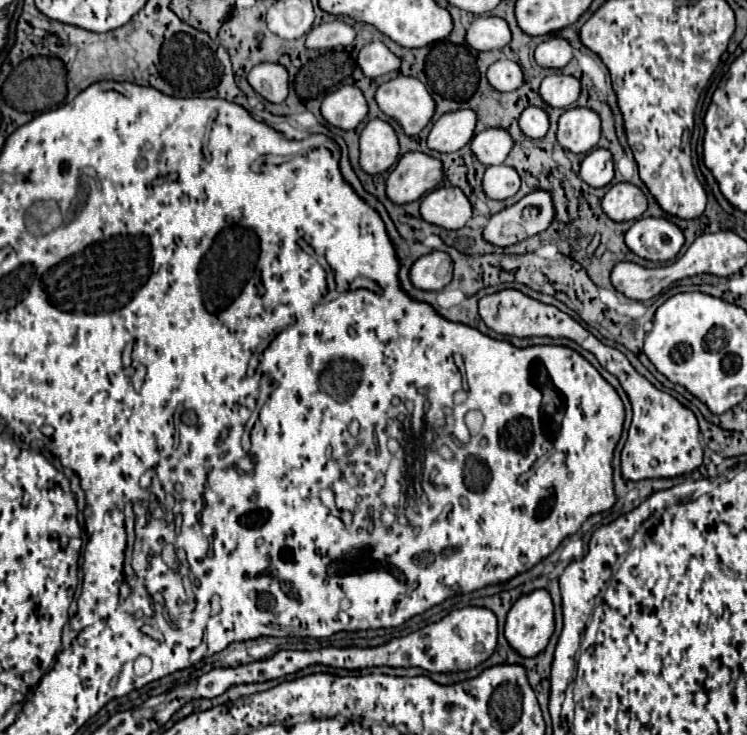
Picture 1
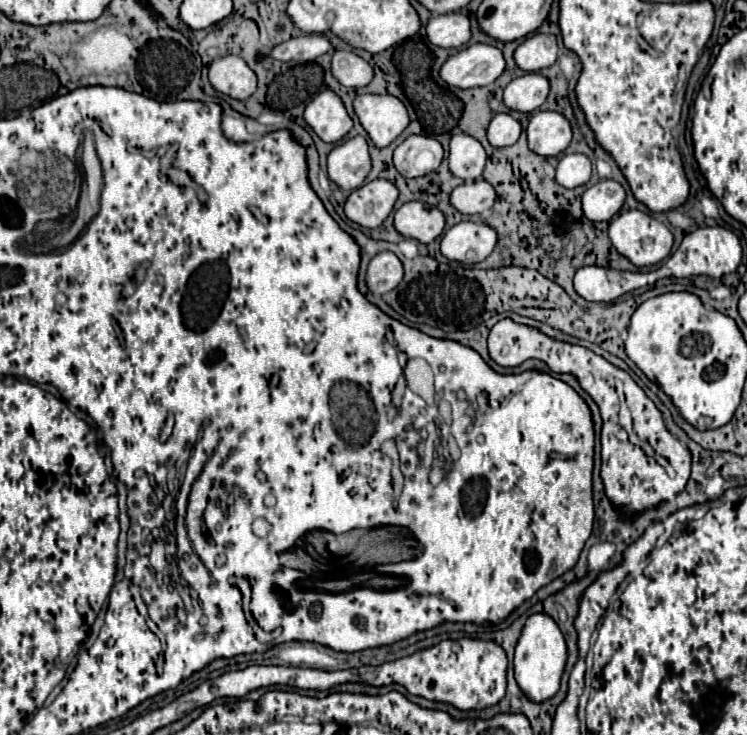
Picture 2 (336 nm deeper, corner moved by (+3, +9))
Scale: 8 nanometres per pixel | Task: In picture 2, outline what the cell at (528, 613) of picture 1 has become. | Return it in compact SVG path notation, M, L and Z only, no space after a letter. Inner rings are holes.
M546 612L528 616L514 652L514 674L522 692L534 702L544 702L546 698L552 698L560 688L564 664L566 664L566 642L558 624Z

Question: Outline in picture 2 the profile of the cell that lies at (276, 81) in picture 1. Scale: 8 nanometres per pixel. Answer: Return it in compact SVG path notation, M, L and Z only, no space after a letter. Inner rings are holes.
M238 56L218 58L210 64L210 82L212 86L238 100L250 98L258 88L258 78L254 70Z

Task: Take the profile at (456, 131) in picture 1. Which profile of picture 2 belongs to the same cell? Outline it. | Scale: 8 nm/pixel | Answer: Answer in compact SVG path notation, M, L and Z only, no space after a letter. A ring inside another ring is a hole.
M412 134L394 150L394 166L406 178L434 172L444 158L442 144L432 136Z

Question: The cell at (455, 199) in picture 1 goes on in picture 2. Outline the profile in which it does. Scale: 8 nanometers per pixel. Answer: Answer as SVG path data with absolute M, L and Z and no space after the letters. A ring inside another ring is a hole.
M414 200L414 202L406 202L402 208L396 210L394 226L402 236L416 238L428 244L444 232L446 216L436 206Z

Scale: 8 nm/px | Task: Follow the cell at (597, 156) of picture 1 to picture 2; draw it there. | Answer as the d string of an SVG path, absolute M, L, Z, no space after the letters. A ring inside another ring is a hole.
M576 152L566 154L560 158L560 164L556 168L556 182L564 188L578 188L586 184L592 176L592 162L588 156Z

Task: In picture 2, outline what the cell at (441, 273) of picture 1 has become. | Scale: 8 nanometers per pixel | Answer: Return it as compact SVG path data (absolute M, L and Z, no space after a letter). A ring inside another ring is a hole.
M380 252L368 264L368 286L374 296L394 290L404 278L404 266L394 252Z

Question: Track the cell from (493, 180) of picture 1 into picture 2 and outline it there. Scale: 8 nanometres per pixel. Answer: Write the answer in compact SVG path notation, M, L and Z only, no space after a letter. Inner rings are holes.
M466 180L452 192L452 206L462 214L482 214L496 200L496 190L488 180Z

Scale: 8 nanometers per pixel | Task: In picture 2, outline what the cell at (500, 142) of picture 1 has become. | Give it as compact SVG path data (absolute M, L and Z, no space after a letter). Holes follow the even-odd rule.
M454 134L450 140L450 172L460 180L478 180L486 164L486 150L470 134Z

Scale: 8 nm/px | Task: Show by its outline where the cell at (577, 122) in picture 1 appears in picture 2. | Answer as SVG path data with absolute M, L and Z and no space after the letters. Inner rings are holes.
M536 112L526 132L530 150L540 156L558 156L572 142L570 120L560 112Z

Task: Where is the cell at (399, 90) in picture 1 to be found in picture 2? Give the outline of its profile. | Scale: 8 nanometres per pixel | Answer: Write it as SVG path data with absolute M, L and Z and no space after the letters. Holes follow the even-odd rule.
M358 94L354 110L378 148L394 142L410 124L404 102L392 94Z

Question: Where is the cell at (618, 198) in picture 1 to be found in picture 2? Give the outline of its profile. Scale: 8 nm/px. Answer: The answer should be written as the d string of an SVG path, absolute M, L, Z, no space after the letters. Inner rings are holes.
M600 180L582 194L582 208L588 220L612 220L624 206L626 190L616 180Z

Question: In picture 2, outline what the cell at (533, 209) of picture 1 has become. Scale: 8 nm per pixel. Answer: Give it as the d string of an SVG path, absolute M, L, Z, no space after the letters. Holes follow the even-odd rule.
M460 222L446 230L440 250L446 258L464 264L476 264L490 256L498 240L498 232L484 222Z

